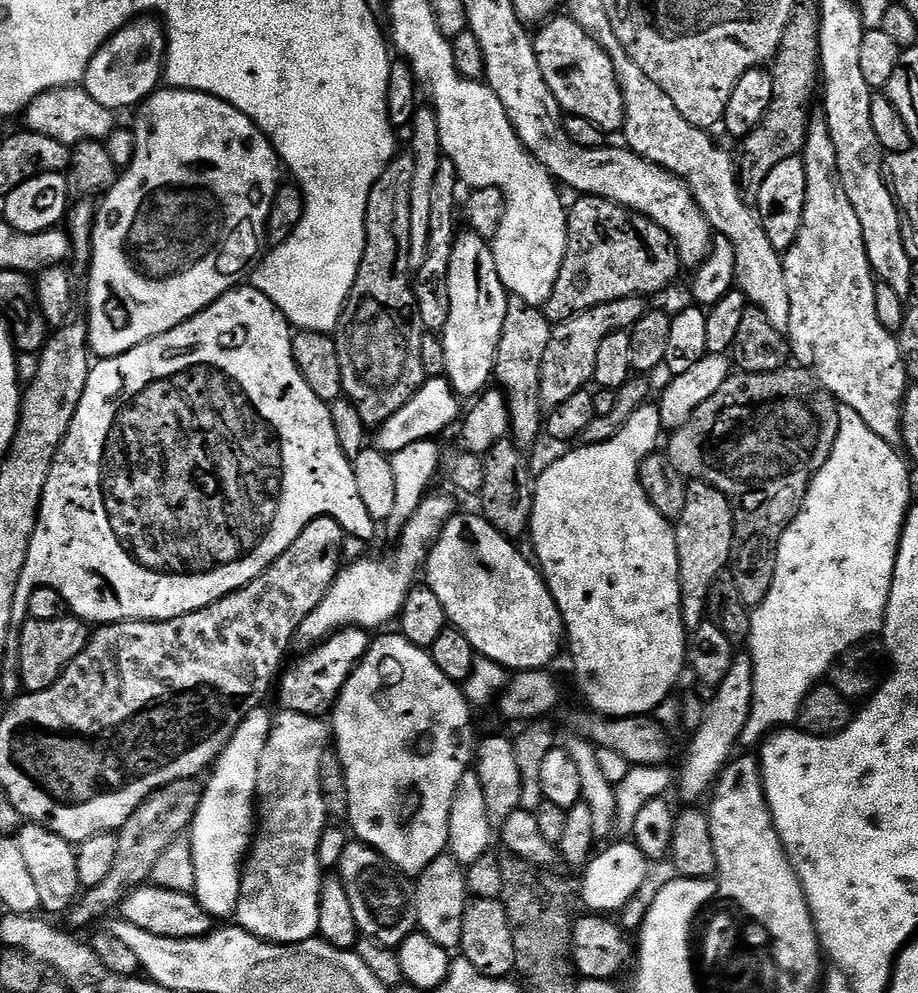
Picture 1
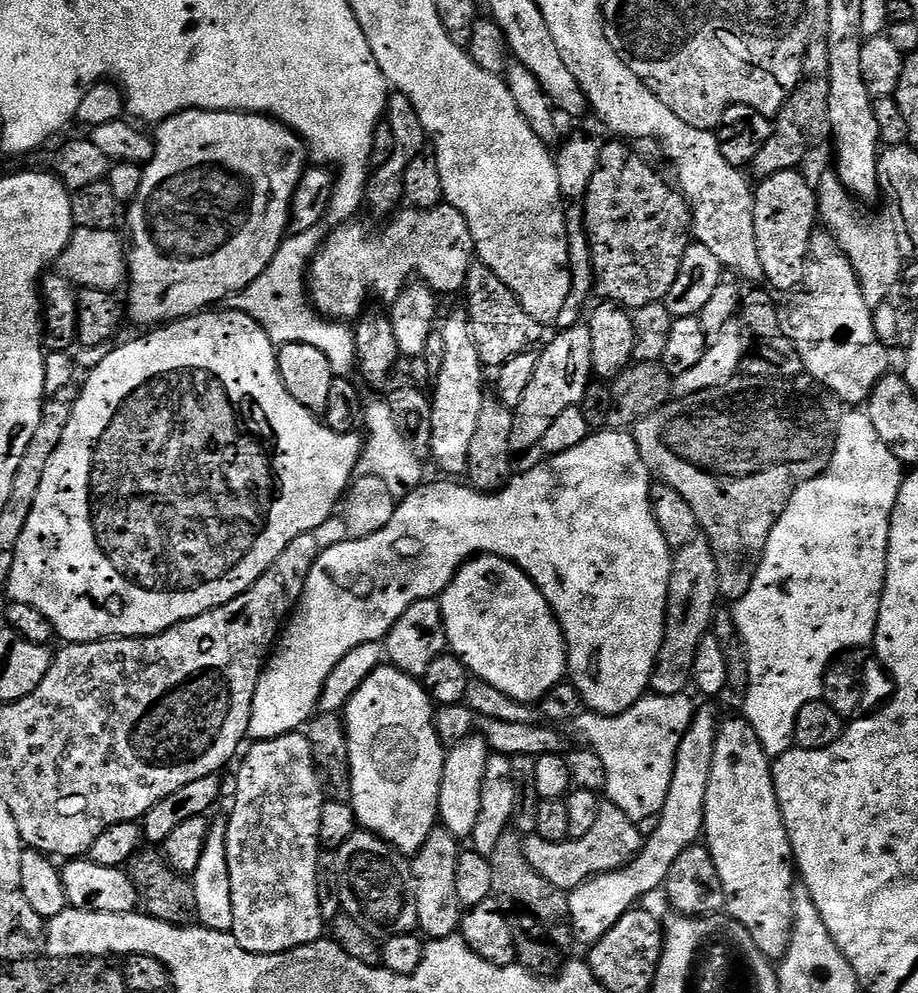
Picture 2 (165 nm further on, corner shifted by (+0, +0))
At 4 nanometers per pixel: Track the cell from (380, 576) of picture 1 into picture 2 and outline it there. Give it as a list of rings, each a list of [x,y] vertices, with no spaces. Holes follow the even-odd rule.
[[[628,430],[593,431],[592,435],[586,438],[586,442],[574,446],[574,450],[566,450],[557,456],[548,456],[545,461],[545,464],[536,464],[529,472],[524,472],[521,476],[520,473],[513,475],[499,492],[482,492],[471,486],[463,488],[462,485],[456,484],[460,482],[448,482],[452,484],[425,482],[397,503],[394,518],[390,518],[390,522],[386,522],[386,526],[382,526],[378,534],[353,538],[338,546],[323,549],[310,570],[310,578],[306,580],[306,590],[298,605],[298,611],[294,618],[289,619],[272,655],[268,657],[268,662],[264,665],[264,672],[254,690],[248,736],[253,741],[273,740],[279,736],[285,736],[287,732],[303,729],[317,711],[320,695],[326,686],[326,678],[330,678],[330,670],[334,670],[334,666],[338,666],[338,662],[342,662],[342,658],[346,658],[346,654],[350,654],[354,646],[362,646],[366,642],[375,640],[383,641],[388,631],[394,626],[394,622],[402,618],[402,614],[410,605],[419,600],[439,597],[456,576],[456,571],[466,561],[481,554],[502,556],[512,561],[540,587],[540,593],[552,607],[552,613],[556,615],[556,620],[564,632],[564,645],[568,647],[567,675],[574,687],[580,691],[581,700],[591,711],[599,712],[601,716],[617,716],[630,710],[630,706],[634,706],[641,700],[649,691],[656,659],[662,650],[662,638],[668,617],[668,587],[674,555],[673,549],[669,548],[666,538],[662,536],[660,524],[652,509],[653,481],[650,479],[648,467],[644,464],[635,435]]]

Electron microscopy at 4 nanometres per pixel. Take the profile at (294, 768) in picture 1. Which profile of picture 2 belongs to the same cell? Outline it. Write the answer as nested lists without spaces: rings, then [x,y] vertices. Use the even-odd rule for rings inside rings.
[[[299,731],[287,732],[285,736],[279,736],[273,740],[257,740],[251,745],[253,748],[248,753],[243,753],[239,761],[240,768],[235,769],[238,778],[238,794],[230,802],[232,817],[226,820],[226,862],[228,863],[228,873],[230,874],[230,902],[234,905],[234,926],[232,936],[242,946],[242,950],[253,952],[254,954],[278,954],[279,952],[289,952],[291,948],[313,944],[321,939],[326,932],[326,921],[322,918],[322,910],[318,906],[318,862],[320,861],[320,839],[318,838],[318,822],[322,818],[322,806],[325,802],[324,790],[320,786],[320,776],[314,766],[312,757],[312,747],[307,735]]]

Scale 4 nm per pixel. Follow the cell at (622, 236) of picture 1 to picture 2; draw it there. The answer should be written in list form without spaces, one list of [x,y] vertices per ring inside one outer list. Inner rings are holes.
[[[620,138],[609,139],[609,144],[605,143],[600,149],[600,165],[598,170],[594,170],[594,178],[590,178],[590,186],[587,192],[583,193],[584,202],[584,221],[588,227],[588,237],[592,243],[592,265],[594,266],[594,278],[596,286],[595,295],[601,301],[621,304],[624,308],[635,310],[642,306],[650,306],[651,304],[659,304],[666,298],[666,294],[670,294],[670,286],[674,286],[674,278],[678,278],[678,266],[682,266],[682,254],[686,254],[690,241],[693,239],[692,230],[692,209],[689,208],[687,200],[684,198],[683,192],[672,188],[635,152],[631,143],[625,142]]]

